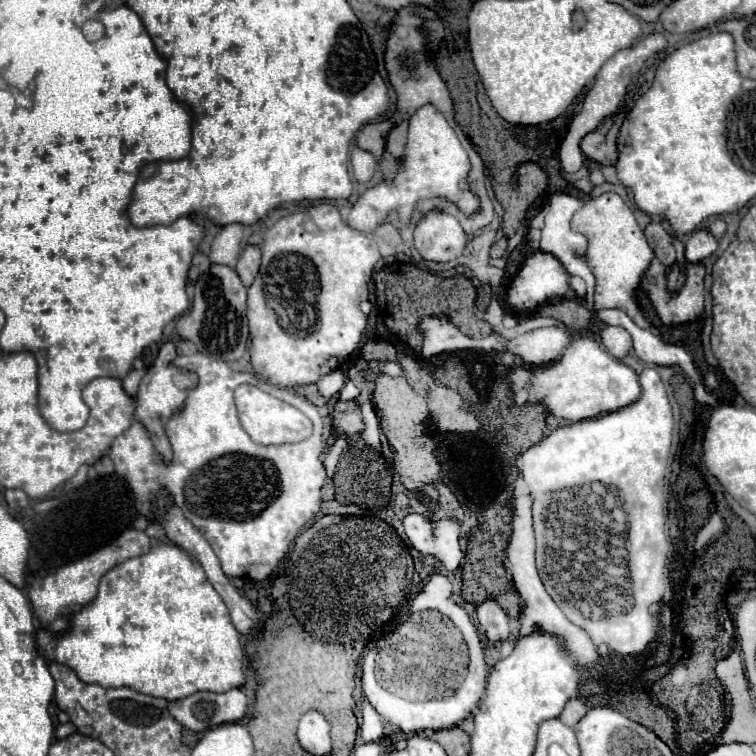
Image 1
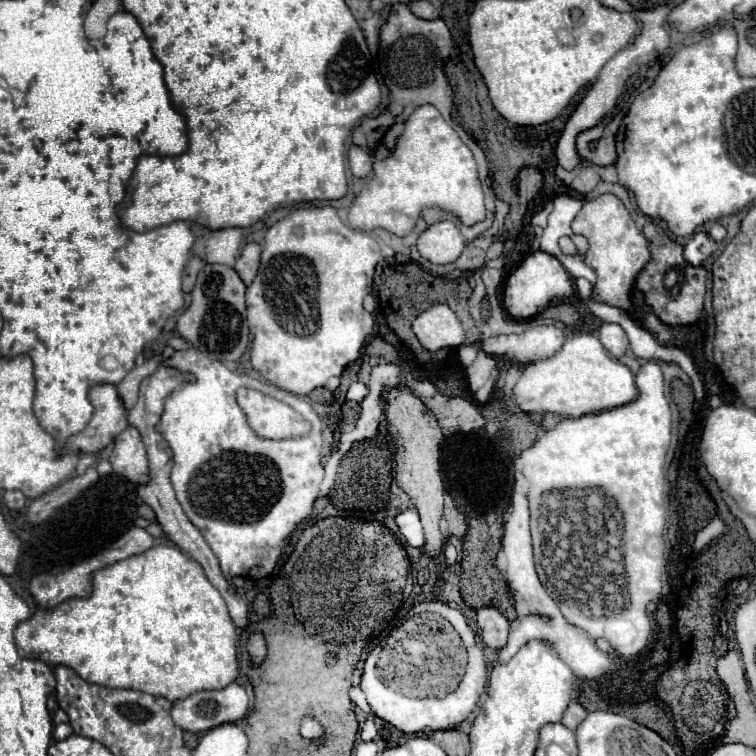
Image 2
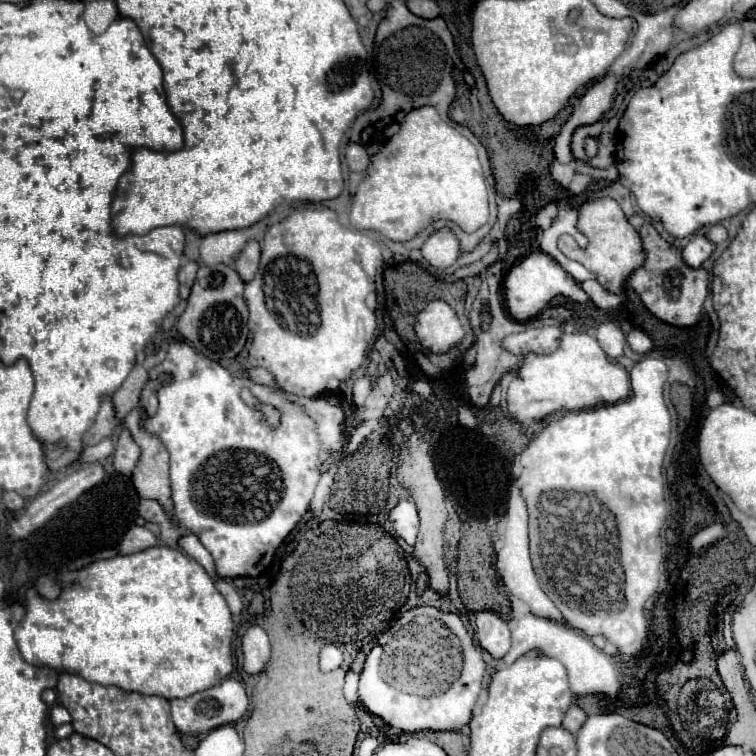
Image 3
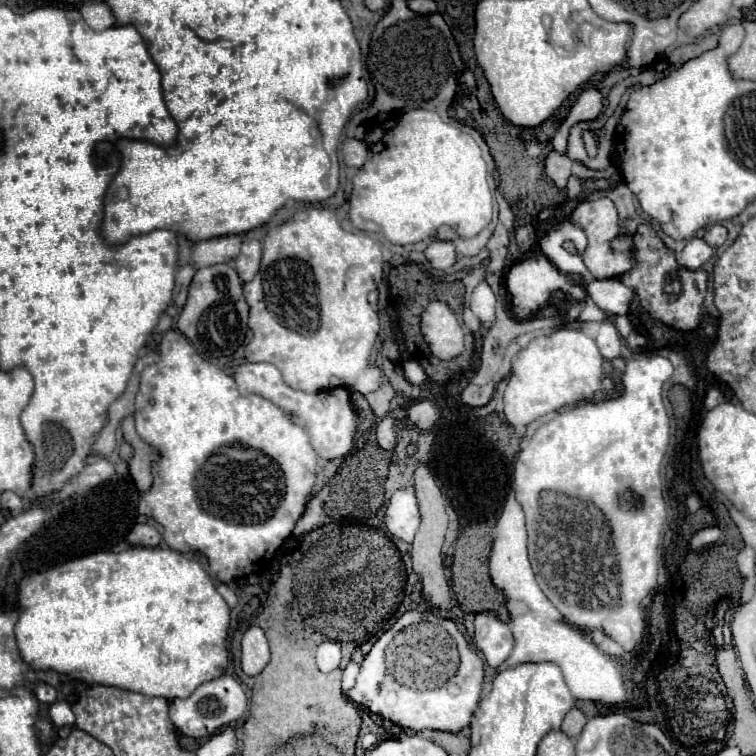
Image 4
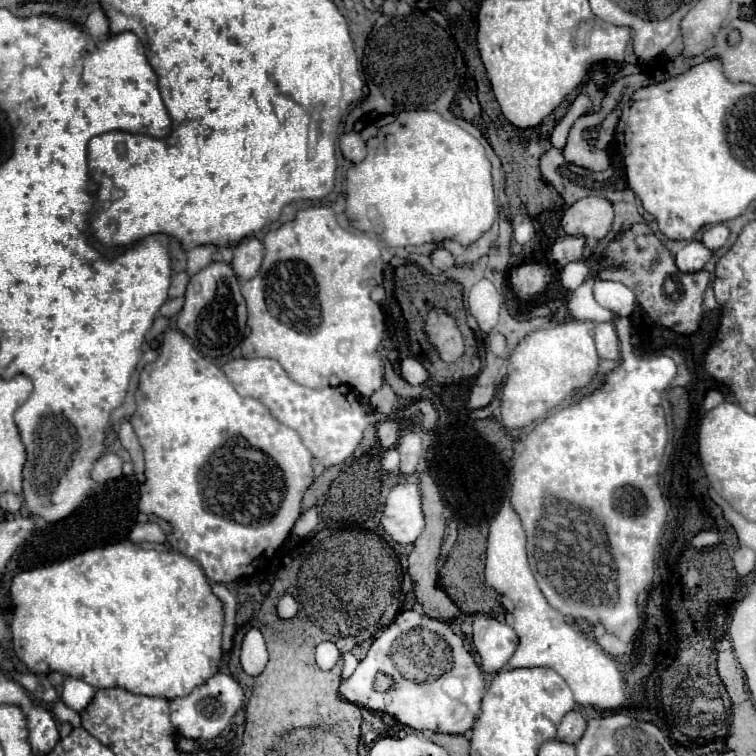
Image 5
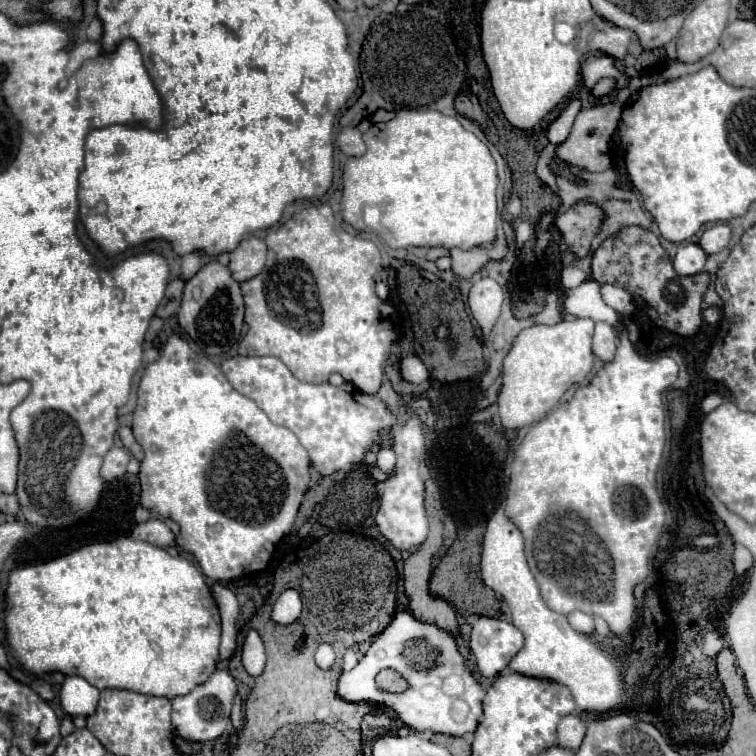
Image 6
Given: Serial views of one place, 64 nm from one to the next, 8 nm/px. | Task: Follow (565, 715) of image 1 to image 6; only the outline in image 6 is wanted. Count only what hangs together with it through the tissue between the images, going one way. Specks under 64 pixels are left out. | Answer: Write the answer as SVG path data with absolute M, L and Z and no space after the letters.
M574 714L564 716L558 724L558 746L576 752L576 748L580 748L584 740L584 732L586 732L586 724L582 718Z

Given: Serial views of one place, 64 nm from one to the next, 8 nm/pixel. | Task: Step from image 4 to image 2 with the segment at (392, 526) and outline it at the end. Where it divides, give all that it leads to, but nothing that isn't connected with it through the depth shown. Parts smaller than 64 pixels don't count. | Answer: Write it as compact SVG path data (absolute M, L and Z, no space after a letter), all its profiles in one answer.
M406 508L402 512L396 514L394 518L396 526L400 528L402 536L406 538L406 542L414 548L422 548L424 544L424 536L422 536L422 524L420 524L420 518L418 518L418 512L416 508Z

